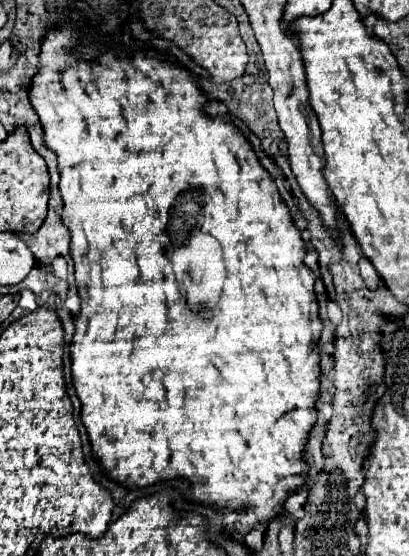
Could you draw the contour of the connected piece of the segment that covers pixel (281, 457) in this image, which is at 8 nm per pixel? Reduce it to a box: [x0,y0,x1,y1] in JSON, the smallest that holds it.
[30,25,322,535]

